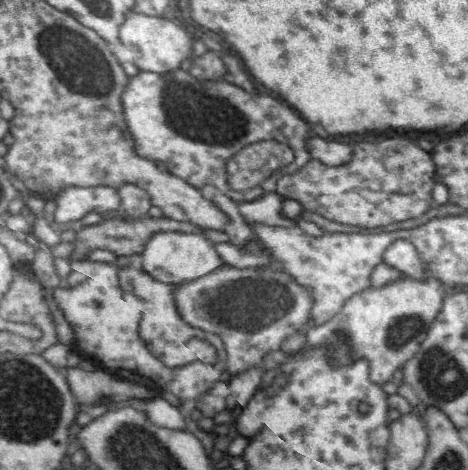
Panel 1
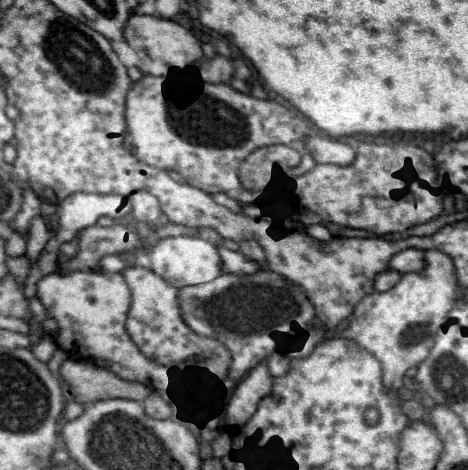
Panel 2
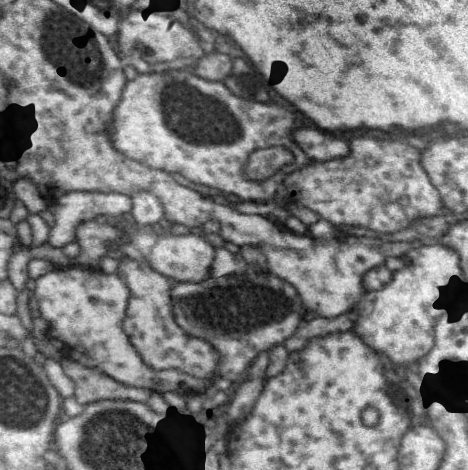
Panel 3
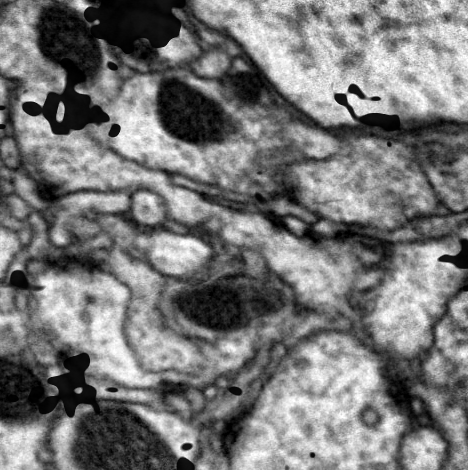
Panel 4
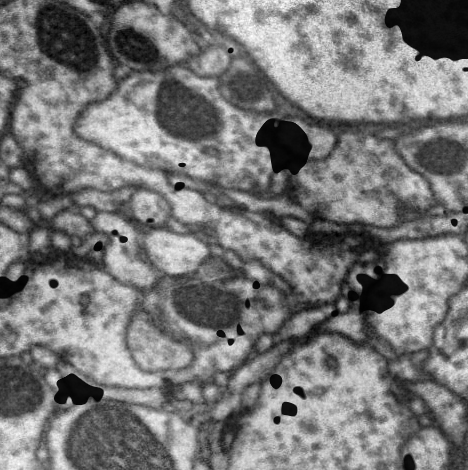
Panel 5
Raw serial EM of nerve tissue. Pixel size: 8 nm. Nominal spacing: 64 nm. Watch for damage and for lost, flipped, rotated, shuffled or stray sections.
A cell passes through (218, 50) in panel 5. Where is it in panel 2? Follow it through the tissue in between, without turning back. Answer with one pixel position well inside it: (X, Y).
(220, 70)

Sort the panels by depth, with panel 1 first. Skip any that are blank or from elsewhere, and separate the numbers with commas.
1, 2, 3, 4, 5

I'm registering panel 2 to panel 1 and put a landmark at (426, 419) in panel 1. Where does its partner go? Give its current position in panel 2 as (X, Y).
(436, 425)

